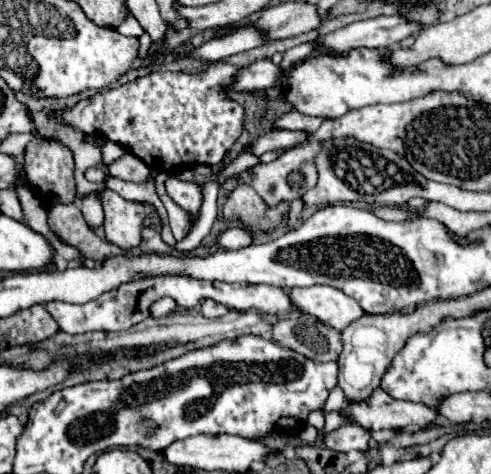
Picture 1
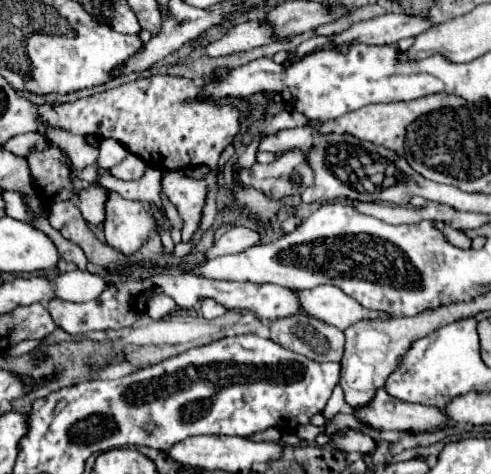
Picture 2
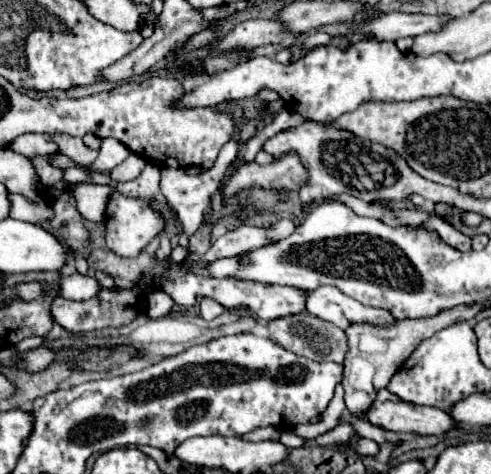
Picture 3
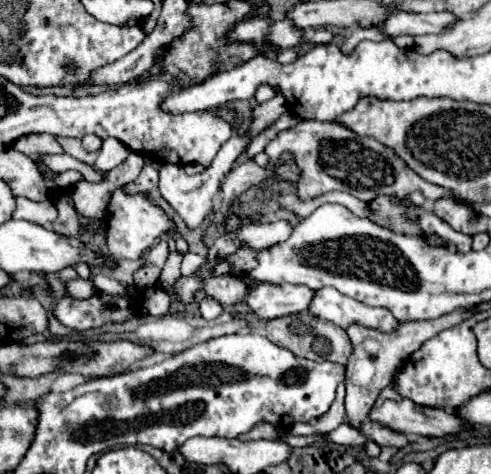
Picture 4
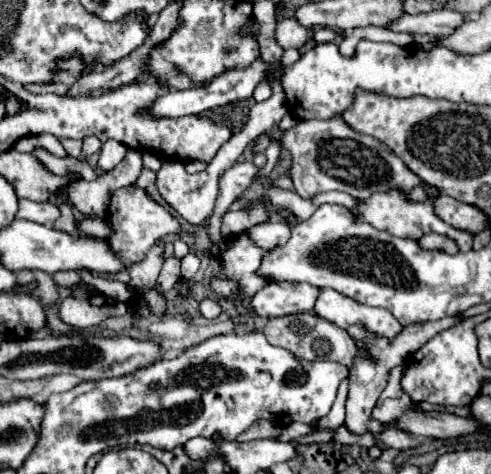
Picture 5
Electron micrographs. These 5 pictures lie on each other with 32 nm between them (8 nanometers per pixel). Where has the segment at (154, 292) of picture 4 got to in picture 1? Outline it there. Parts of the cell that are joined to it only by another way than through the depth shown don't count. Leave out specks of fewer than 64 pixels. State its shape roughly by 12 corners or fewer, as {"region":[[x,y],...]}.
{"region":[[160,298],[152,304],[150,316],[162,316],[176,310],[172,298]]}

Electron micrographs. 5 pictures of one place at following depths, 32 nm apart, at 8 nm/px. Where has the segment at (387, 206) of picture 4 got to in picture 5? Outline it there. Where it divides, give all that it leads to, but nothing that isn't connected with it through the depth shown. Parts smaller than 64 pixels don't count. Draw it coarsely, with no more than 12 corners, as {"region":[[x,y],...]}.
{"region":[[398,188],[356,200],[358,222],[396,238],[446,234],[460,252],[474,236],[434,212],[436,198],[414,202]]}

